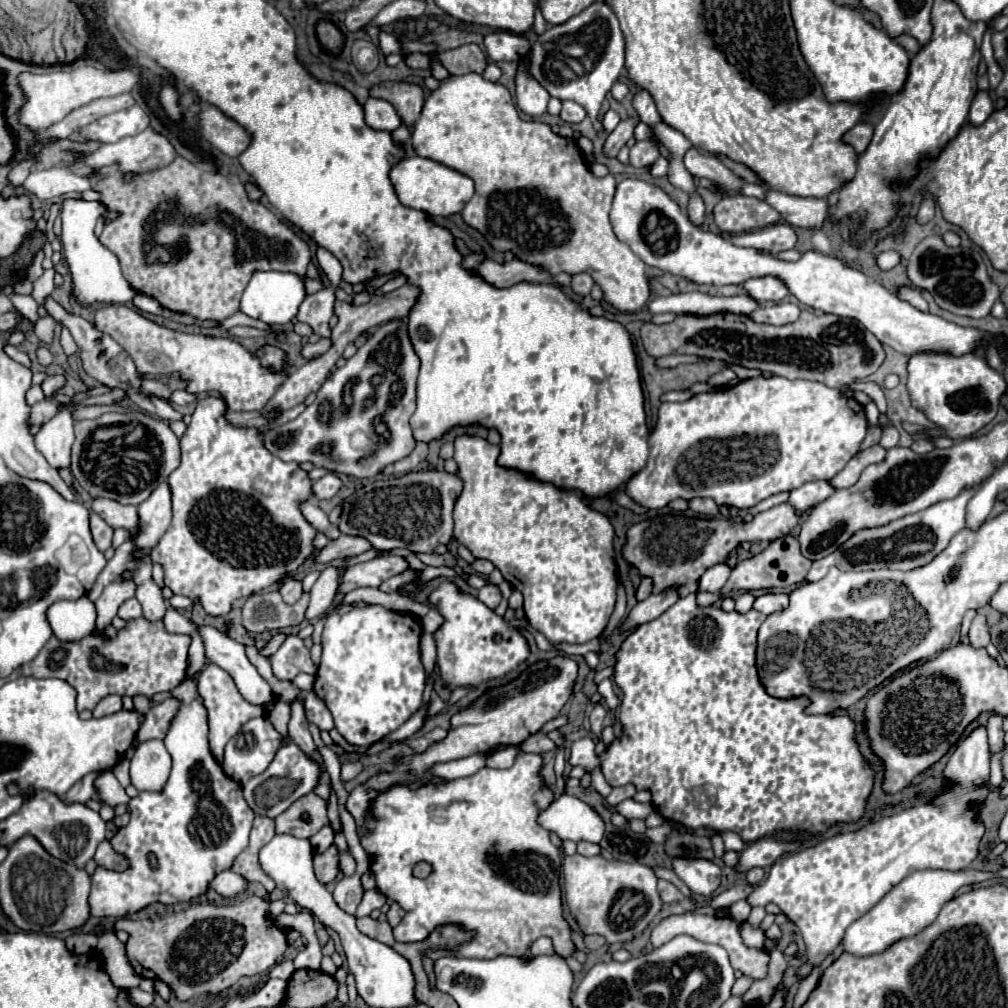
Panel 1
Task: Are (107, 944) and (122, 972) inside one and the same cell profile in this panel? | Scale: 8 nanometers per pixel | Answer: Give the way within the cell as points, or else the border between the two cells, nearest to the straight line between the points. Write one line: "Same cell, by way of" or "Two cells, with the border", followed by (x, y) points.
Same cell, by way of (116, 958)

